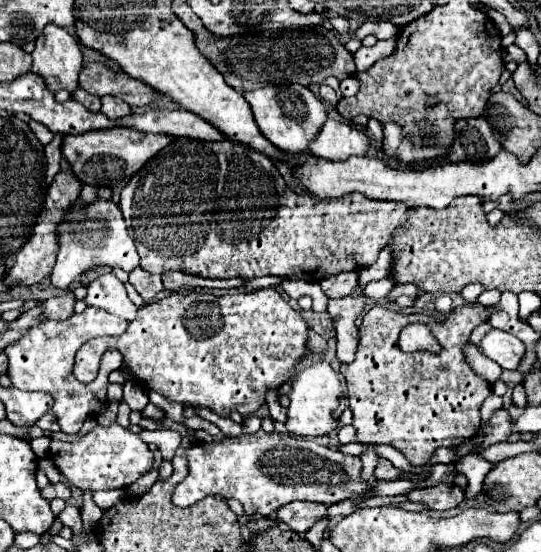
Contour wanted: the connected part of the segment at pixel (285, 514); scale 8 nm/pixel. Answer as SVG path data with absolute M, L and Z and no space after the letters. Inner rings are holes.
M292 501L290 505L284 505L282 509L276 511L278 521L296 533L306 533L316 521L324 519L326 515L328 515L326 505L306 501Z

